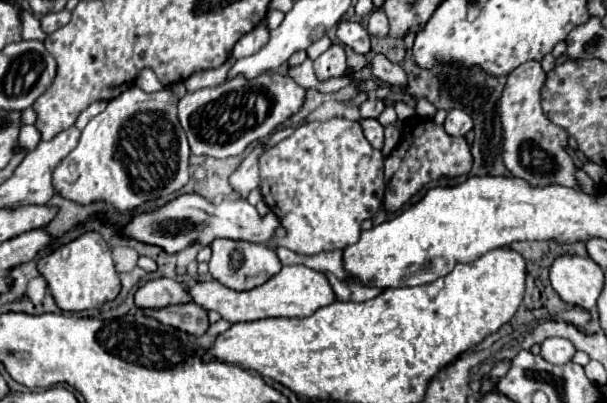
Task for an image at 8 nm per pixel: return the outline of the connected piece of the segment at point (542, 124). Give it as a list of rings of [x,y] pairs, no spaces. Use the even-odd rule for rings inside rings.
[[[526,61],[508,75],[502,99],[500,99],[500,119],[502,119],[502,137],[504,137],[504,165],[508,171],[524,179],[530,185],[562,185],[570,189],[580,189],[576,179],[576,165],[572,157],[564,151],[568,145],[568,135],[562,127],[554,125],[542,111],[540,89],[544,85],[546,73],[540,67],[540,61]]]

